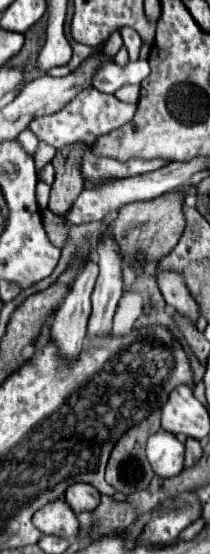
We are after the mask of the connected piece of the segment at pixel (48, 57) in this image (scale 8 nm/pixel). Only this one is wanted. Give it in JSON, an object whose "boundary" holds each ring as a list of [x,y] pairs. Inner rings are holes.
{"boundary":[[[57,21],[55,27],[47,27],[47,33],[47,43],[37,59],[37,67],[43,71],[57,65],[67,65],[71,59],[71,45],[63,35],[63,21]]]}

